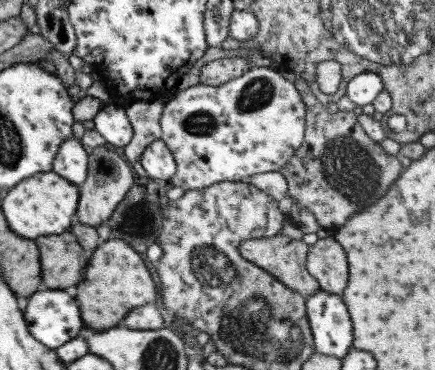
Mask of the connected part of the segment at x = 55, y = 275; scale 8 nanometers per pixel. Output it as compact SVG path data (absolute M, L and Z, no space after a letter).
M69 231L57 236L39 236L34 241L41 260L42 287L73 291L85 278L89 254Z

